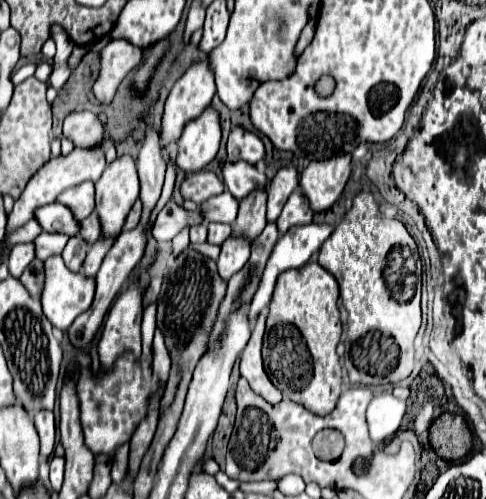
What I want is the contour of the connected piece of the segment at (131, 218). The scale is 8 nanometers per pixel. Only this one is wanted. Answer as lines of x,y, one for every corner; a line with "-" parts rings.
136,200
136,204
132,206
132,210
128,212
128,218
126,218
122,230
126,230
126,228
134,228
134,226
138,224
138,220
140,220
140,210
142,210
142,204
140,204
140,200

